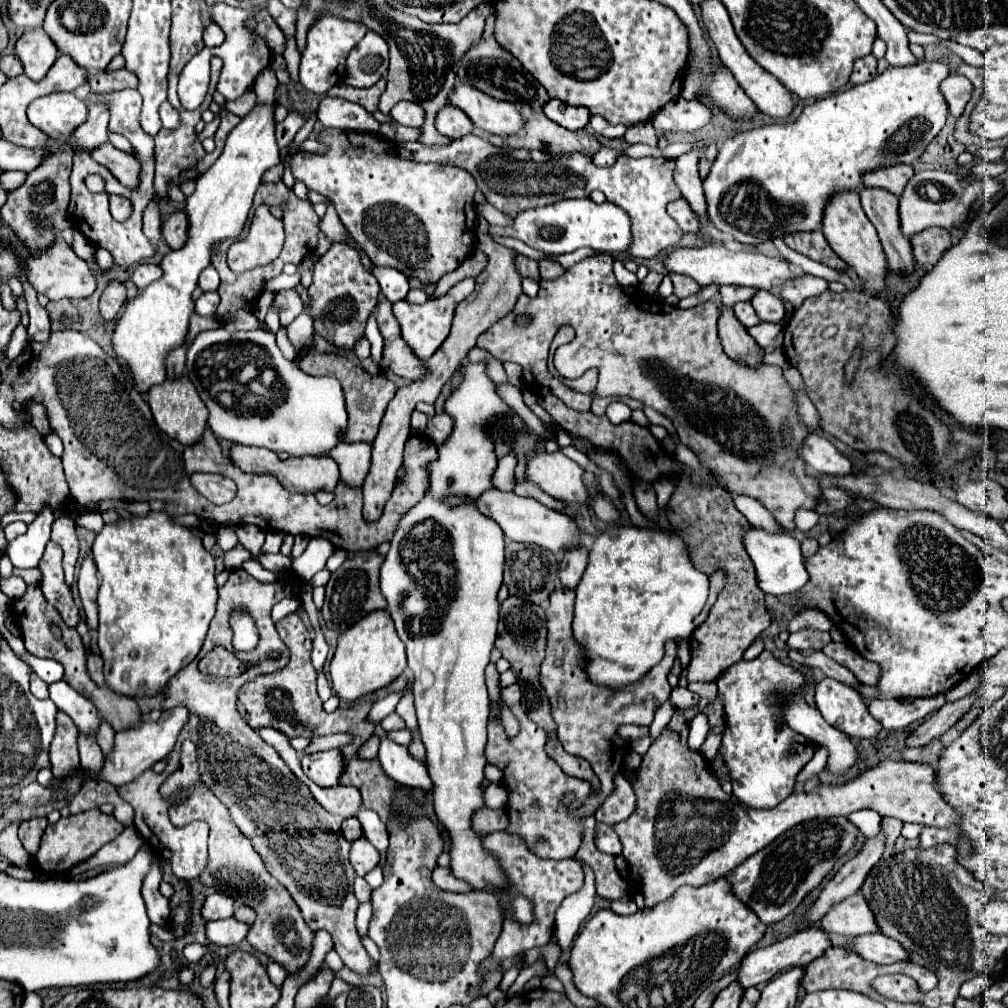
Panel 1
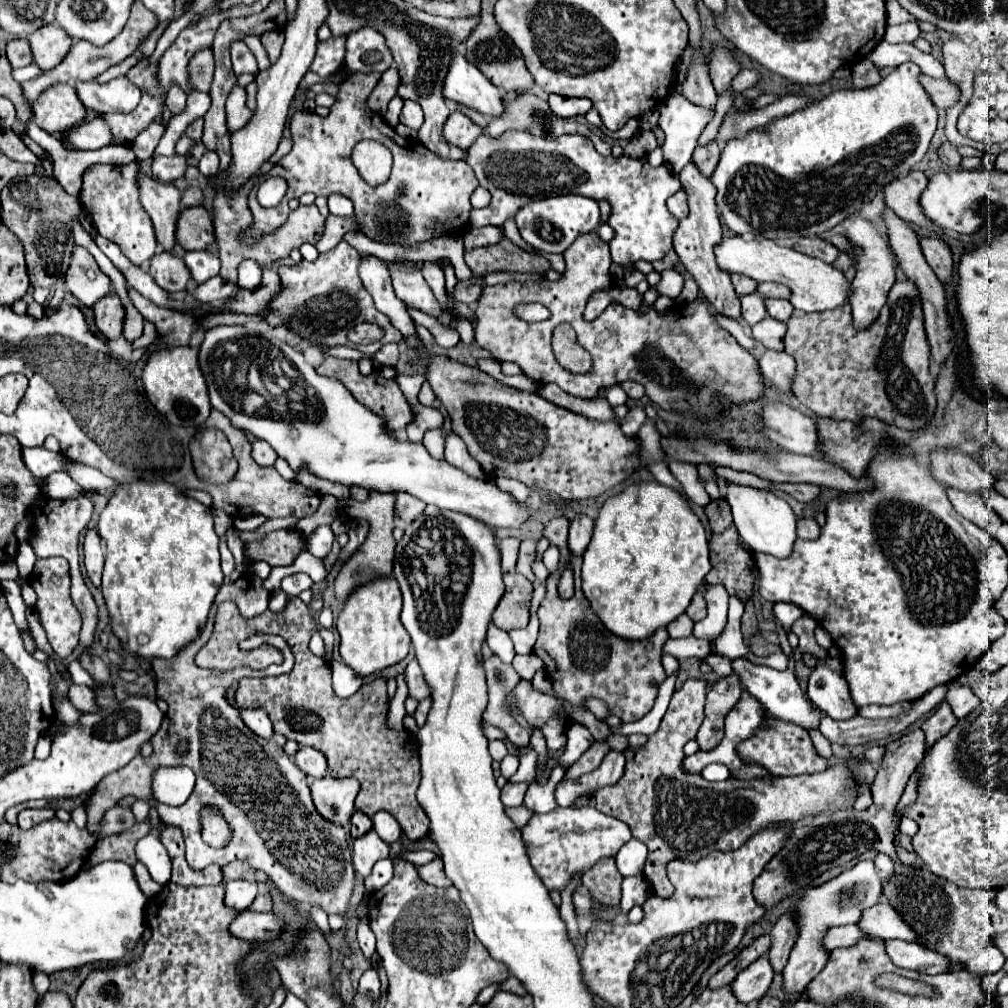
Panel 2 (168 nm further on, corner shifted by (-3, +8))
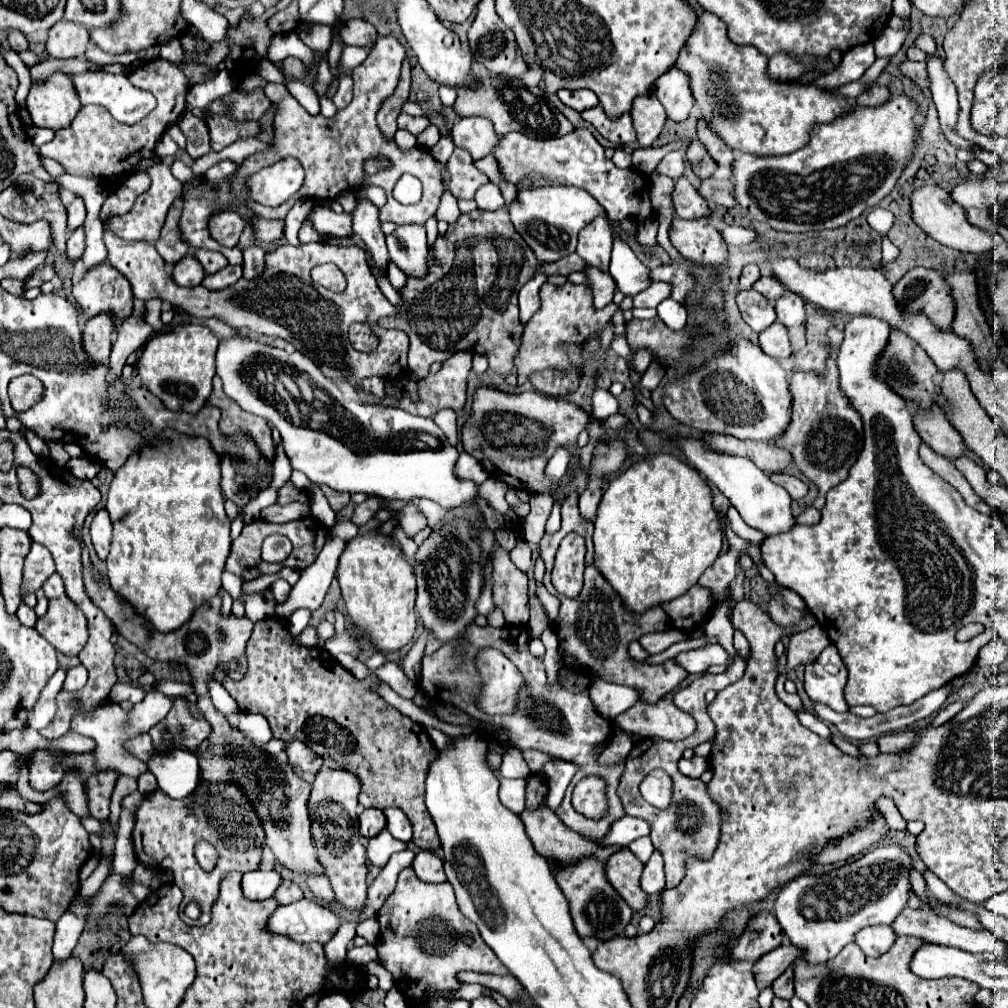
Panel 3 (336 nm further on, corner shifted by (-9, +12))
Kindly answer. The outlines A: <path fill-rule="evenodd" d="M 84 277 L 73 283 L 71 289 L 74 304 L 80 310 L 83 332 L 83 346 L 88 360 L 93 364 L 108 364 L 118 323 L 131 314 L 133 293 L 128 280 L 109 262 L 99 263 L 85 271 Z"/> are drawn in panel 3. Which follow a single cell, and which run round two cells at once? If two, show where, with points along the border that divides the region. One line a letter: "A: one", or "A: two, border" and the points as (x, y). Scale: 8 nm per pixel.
A: two, border (84, 319), (102, 311), (108, 311), (118, 322)

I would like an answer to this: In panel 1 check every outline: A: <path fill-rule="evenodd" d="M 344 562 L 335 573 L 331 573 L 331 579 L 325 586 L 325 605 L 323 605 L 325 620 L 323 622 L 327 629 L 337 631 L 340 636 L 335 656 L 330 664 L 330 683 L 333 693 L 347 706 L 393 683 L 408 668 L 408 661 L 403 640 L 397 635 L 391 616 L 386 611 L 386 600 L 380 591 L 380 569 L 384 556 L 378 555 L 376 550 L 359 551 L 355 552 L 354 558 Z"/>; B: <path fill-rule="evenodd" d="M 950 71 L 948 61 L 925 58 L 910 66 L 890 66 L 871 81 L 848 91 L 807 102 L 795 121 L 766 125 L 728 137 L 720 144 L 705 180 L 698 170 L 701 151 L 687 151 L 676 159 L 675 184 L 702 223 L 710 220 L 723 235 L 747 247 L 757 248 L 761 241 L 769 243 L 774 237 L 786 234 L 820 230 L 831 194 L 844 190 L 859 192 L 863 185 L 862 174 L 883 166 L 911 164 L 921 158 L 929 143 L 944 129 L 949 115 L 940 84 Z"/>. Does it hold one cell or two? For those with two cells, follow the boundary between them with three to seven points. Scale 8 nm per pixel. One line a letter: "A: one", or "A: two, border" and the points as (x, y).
A: two, border (385, 610), (373, 610), (347, 628), (341, 636)
B: two, border (702, 180), (701, 188), (708, 219)

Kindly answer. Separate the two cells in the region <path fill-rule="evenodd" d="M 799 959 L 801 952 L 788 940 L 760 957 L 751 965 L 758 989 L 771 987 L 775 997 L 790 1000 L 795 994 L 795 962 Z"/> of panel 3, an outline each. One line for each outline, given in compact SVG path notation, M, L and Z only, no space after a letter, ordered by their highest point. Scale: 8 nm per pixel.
M788 940L767 953L767 955L760 957L751 965L758 989L771 987L775 979L784 973L785 968L788 968L789 964L795 963L799 959L801 959L801 952L798 952L796 947L791 946Z
M795 963L789 964L785 968L784 973L775 979L771 985L771 991L774 992L775 997L779 999L790 1000L795 994Z

